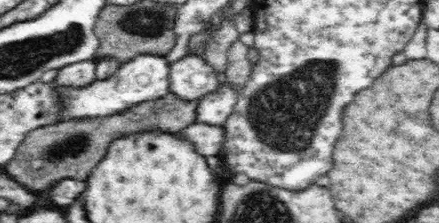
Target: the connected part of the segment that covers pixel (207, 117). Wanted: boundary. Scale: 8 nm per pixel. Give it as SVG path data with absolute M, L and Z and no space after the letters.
M221 84L217 91L199 101L195 124L223 129L228 116L234 111L237 98L237 92L229 89L227 84Z

